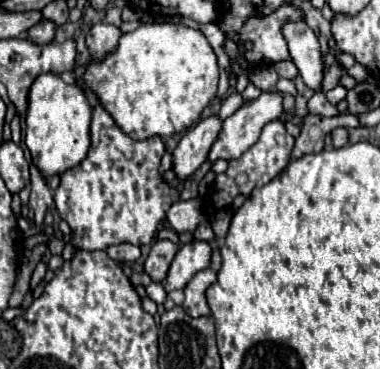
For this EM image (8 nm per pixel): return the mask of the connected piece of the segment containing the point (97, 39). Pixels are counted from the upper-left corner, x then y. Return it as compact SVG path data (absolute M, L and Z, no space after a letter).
M107 22L95 24L87 34L87 46L89 46L91 58L101 60L105 54L113 52L119 38L121 38L121 34L123 32L113 24L107 24Z

